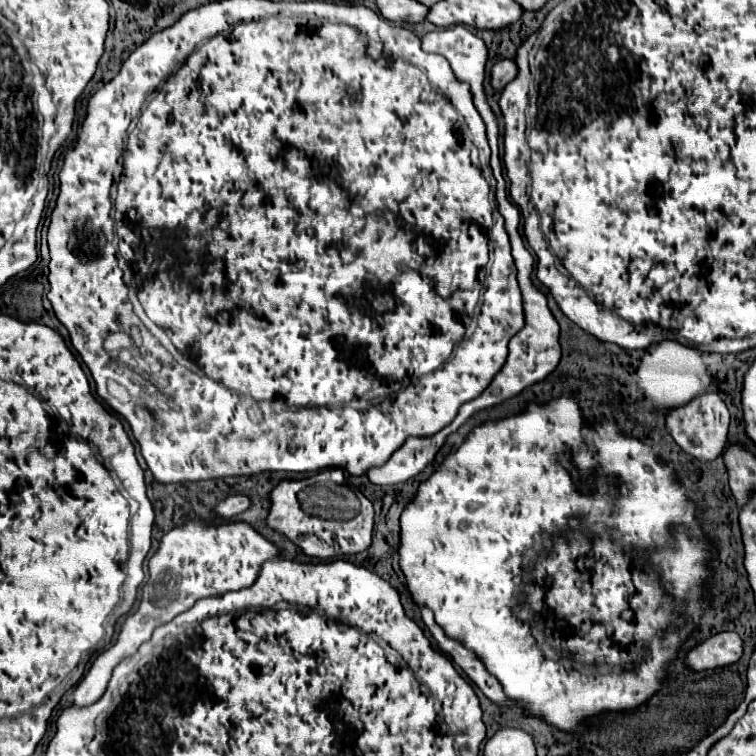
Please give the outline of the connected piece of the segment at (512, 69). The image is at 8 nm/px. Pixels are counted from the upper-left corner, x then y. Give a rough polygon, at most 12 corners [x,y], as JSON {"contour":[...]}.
{"contour":[[499,60],[491,68],[491,86],[501,92],[517,76],[513,60]]}

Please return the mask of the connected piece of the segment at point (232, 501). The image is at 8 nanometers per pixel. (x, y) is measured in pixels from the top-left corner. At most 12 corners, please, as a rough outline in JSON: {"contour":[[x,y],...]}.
{"contour":[[227,496],[213,508],[217,518],[229,518],[247,510],[247,496]]}

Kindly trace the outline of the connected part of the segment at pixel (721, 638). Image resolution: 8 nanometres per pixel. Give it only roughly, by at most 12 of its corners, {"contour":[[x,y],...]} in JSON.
{"contour":[[735,632],[715,634],[685,654],[693,672],[729,666],[743,654]]}

